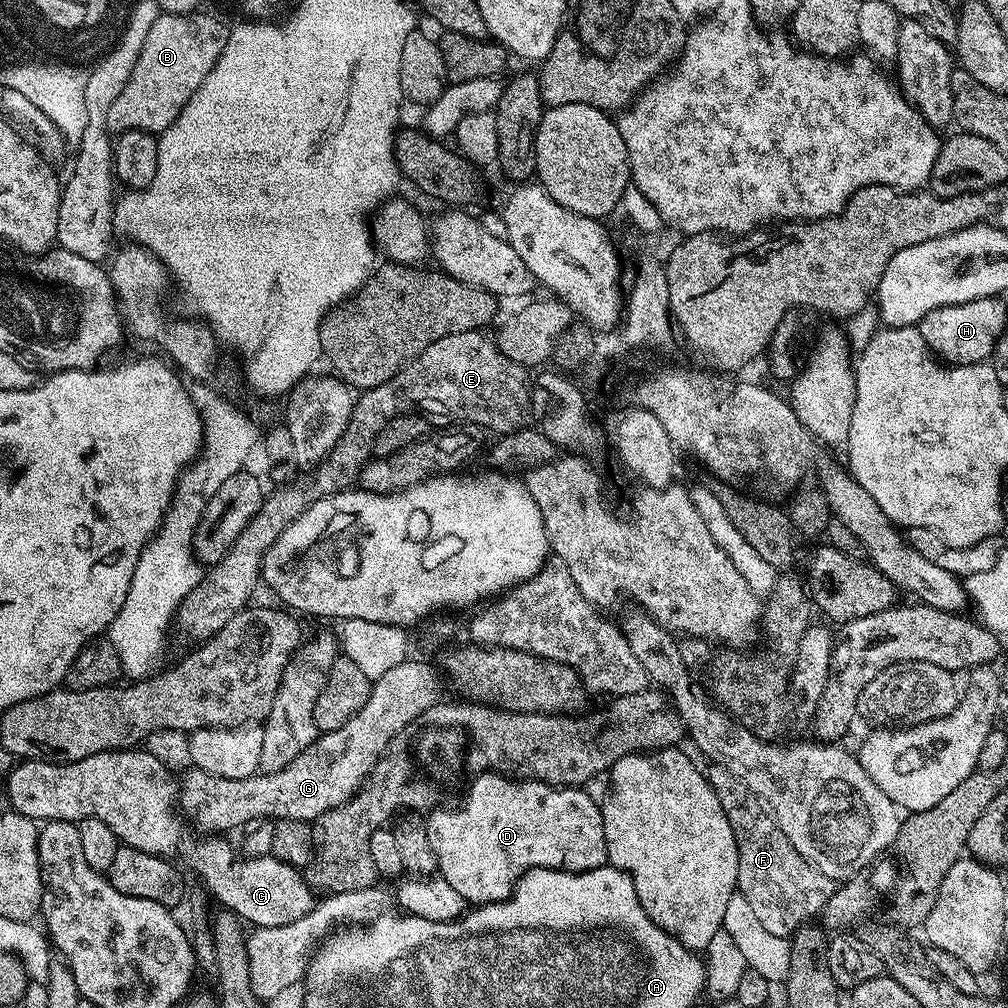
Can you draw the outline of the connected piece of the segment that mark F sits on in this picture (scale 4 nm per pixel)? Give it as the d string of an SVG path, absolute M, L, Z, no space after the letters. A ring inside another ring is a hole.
M712 766L707 769L706 775L722 804L723 813L730 822L734 840L737 842L738 878L736 887L739 895L744 896L746 902L750 902L750 907L754 910L754 915L758 917L758 922L762 922L762 926L764 929L770 930L770 934L785 938L791 937L796 929L805 927L809 921L807 919L815 912L816 915L823 913L826 902L832 897L834 891L833 880L826 878L814 866L810 866L810 862L806 862L806 858L802 858L798 854L798 850L794 850L794 846L790 846L786 834L782 834L782 830L773 820L772 813L760 803L760 799L741 780L734 778L734 774Z

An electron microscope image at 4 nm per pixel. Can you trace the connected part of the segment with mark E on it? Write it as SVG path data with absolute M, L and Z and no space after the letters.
M477 330L446 334L442 338L430 342L430 346L426 346L426 350L422 350L422 354L418 354L402 370L398 370L398 374L394 374L394 378L373 388L363 389L355 397L350 422L331 454L320 461L318 466L311 469L312 476L306 477L305 480L297 479L295 482L289 482L272 490L276 492L269 491L265 495L264 501L260 503L258 514L254 514L254 518L250 518L246 530L242 530L242 534L238 534L238 542L234 542L234 546L230 546L228 553L217 564L213 564L207 569L200 584L194 586L194 590L190 590L190 594L186 594L186 598L177 608L177 627L182 627L188 637L196 640L194 642L203 642L216 634L222 626L226 626L226 622L230 622L230 618L234 618L234 614L251 601L248 599L251 598L252 591L256 588L256 582L258 584L262 578L264 555L272 544L279 541L284 528L299 518L315 500L349 491L359 481L360 471L364 469L365 464L373 459L373 448L378 434L396 416L402 415L403 412L415 412L427 416L433 425L489 428L490 431L496 432L495 434L518 431L520 428L529 427L530 424L528 407L532 404L532 392L528 389L528 376L530 376L529 369L506 358L506 354L502 354L502 350L498 350L495 339L487 331Z

